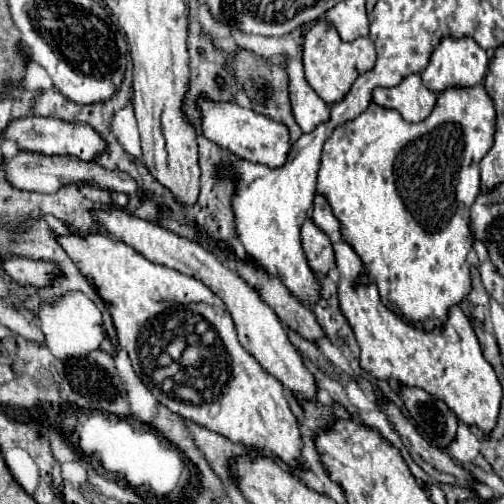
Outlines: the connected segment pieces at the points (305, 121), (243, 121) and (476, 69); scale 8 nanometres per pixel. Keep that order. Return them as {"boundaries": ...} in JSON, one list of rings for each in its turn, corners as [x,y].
{"boundaries":[[[[301,54],[287,62],[287,74],[289,74],[289,96],[295,120],[303,132],[311,132],[315,126],[319,126],[329,118],[331,106],[325,104],[315,94],[315,90],[305,82]]],[[[201,94],[201,98],[197,100],[197,108],[201,112],[201,130],[203,136],[209,138],[211,142],[215,142],[221,148],[231,150],[235,156],[249,160],[249,162],[257,162],[257,164],[265,164],[271,168],[283,166],[289,154],[289,132],[283,124],[271,120],[265,114],[259,114],[251,108],[241,108],[235,102],[215,102],[209,100],[205,94]]],[[[443,38],[441,44],[435,48],[429,66],[421,72],[421,76],[423,84],[433,92],[443,92],[447,88],[469,88],[483,82],[487,74],[487,64],[489,64],[487,54],[473,38],[461,38],[461,40]]]]}

